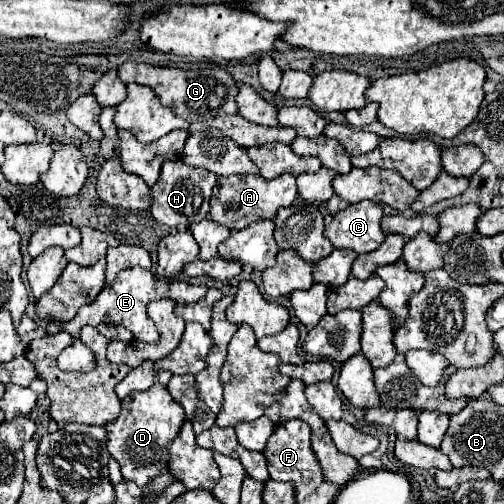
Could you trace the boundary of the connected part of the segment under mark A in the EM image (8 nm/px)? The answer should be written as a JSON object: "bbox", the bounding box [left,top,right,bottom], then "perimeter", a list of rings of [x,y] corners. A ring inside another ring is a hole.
{"bbox":[210,174,298,230],"perimeter":[[[236,174],[236,176],[226,176],[218,178],[216,186],[212,190],[210,198],[210,218],[216,220],[218,224],[224,224],[230,230],[240,230],[254,220],[260,218],[274,218],[278,208],[290,206],[298,194],[296,180],[292,174],[282,174],[274,180],[266,180],[262,176],[248,176],[248,174]]]}

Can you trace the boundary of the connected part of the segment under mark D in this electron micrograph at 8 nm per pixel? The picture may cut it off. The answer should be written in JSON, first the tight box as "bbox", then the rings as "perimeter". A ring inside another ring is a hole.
{"bbox":[108,384,184,486],"perimeter":[[[154,384],[144,392],[132,392],[122,400],[122,410],[116,420],[108,422],[108,450],[122,468],[126,480],[134,480],[140,486],[148,484],[152,478],[168,470],[166,446],[180,432],[184,424],[184,408],[172,400],[170,392],[162,384]]]}

